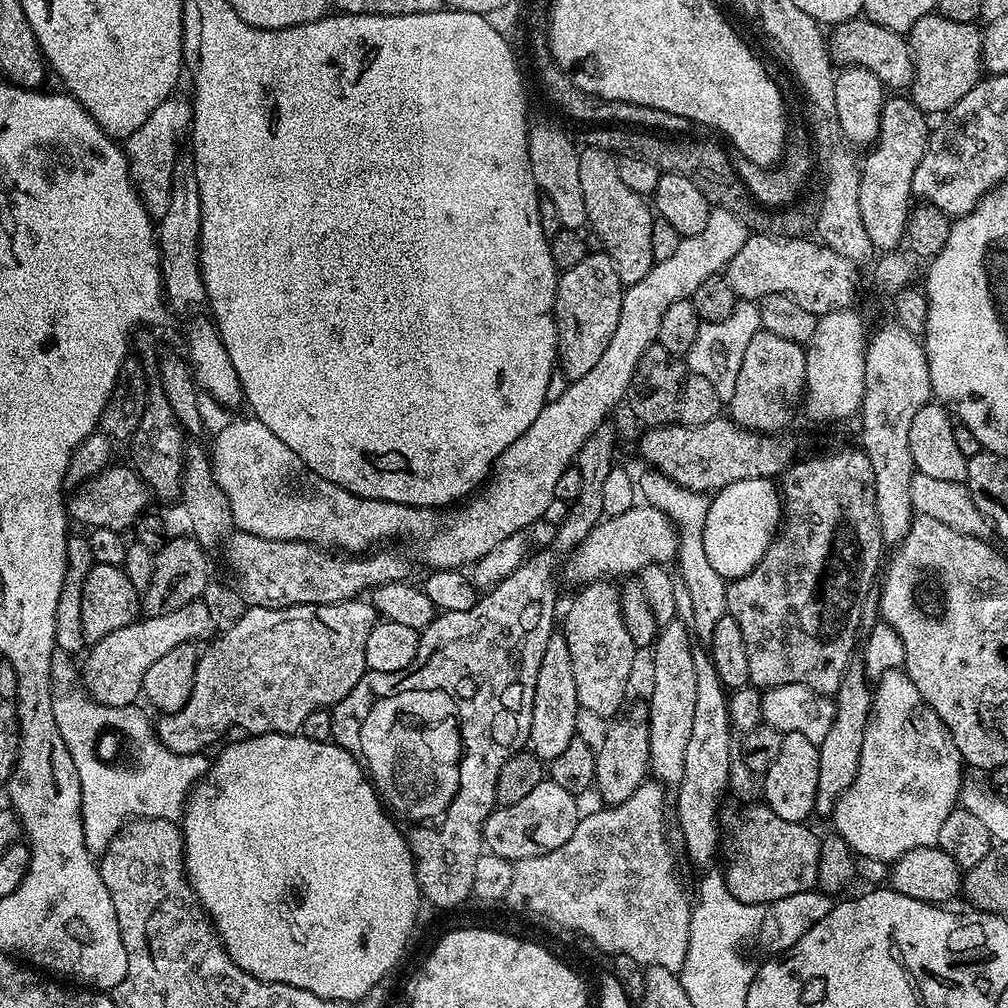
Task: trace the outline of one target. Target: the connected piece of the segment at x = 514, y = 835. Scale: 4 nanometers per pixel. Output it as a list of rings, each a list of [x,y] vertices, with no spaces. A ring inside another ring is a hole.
[[[545,778],[541,784],[534,786],[534,790],[530,790],[530,794],[526,794],[526,798],[522,798],[522,802],[514,802],[514,806],[509,808],[497,806],[492,809],[484,823],[484,848],[491,855],[501,856],[502,859],[513,862],[558,850],[558,846],[562,846],[562,842],[566,842],[570,834],[574,834],[580,821],[582,809],[576,805],[576,800],[577,797],[570,790],[562,790],[562,786],[558,786],[550,778]]]

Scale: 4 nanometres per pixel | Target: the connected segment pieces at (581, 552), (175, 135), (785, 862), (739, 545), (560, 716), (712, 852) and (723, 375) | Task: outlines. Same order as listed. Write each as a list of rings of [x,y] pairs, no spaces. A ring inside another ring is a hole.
[[[640,502],[630,510],[626,510],[626,514],[609,516],[601,520],[598,526],[594,526],[594,530],[590,530],[590,534],[586,534],[586,538],[582,538],[579,546],[573,552],[567,553],[562,564],[562,576],[563,579],[565,576],[570,583],[576,584],[575,586],[592,584],[595,580],[616,578],[612,576],[628,578],[640,573],[642,569],[651,564],[671,565],[675,561],[676,552],[679,549],[680,538],[676,535],[676,525],[673,524],[671,518],[662,514],[662,510],[652,507],[651,504]]]
[[[173,94],[168,99],[158,105],[154,110],[154,114],[150,114],[150,118],[146,118],[146,122],[142,122],[142,126],[138,126],[138,130],[134,130],[134,134],[126,137],[126,155],[128,157],[128,172],[132,175],[132,184],[136,188],[140,200],[146,206],[148,215],[153,221],[160,221],[166,214],[167,208],[170,206],[170,182],[174,178],[174,162],[182,151],[180,139],[185,139],[186,133],[189,131],[192,123],[192,101],[185,98],[183,100],[180,94]]]
[[[763,802],[752,804],[745,810],[744,816],[732,816],[726,820],[726,848],[728,844],[728,861],[722,865],[724,881],[730,886],[730,894],[747,904],[767,906],[775,900],[790,898],[790,894],[811,892],[817,887],[818,854],[820,853],[820,836],[808,829],[807,823],[786,822],[778,818]]]
[[[766,477],[746,478],[726,485],[711,497],[702,542],[706,546],[710,566],[722,574],[725,582],[750,574],[772,545],[772,539],[782,523],[782,492],[774,485]]]
[[[553,631],[547,640],[546,651],[538,670],[534,690],[534,709],[531,711],[528,746],[540,760],[550,762],[562,754],[570,742],[577,737],[577,714],[580,707],[577,702],[577,686],[574,668],[571,665],[570,650],[561,631]]]
[[[693,651],[694,670],[698,676],[698,695],[694,705],[694,723],[690,729],[690,743],[686,745],[686,770],[682,770],[682,782],[676,794],[676,820],[680,823],[680,836],[684,839],[684,848],[696,864],[708,864],[716,856],[716,847],[722,844],[722,824],[716,821],[720,812],[720,799],[729,791],[728,775],[730,758],[734,755],[734,729],[728,722],[728,699],[726,689],[721,684],[712,657],[707,651]]]
[[[740,300],[730,318],[722,322],[701,323],[698,338],[690,346],[686,364],[695,375],[706,378],[714,385],[721,402],[730,402],[734,398],[734,385],[738,382],[738,370],[742,370],[742,358],[746,354],[746,345],[756,332],[761,331],[760,309],[753,301]]]

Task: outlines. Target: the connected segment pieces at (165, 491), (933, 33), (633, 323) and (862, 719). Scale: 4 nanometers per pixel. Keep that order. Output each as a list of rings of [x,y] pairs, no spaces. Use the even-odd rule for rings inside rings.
[[[152,374],[148,378],[148,405],[142,414],[142,422],[138,422],[138,430],[130,441],[132,447],[131,467],[146,481],[149,489],[156,492],[164,500],[177,499],[184,481],[184,445],[186,433],[180,427],[178,418],[166,402],[166,394],[160,385],[159,375]]]
[[[939,14],[923,16],[914,22],[906,34],[914,62],[910,99],[926,114],[950,111],[982,78],[981,35],[976,24],[950,22],[950,18],[942,18]]]
[[[713,207],[710,218],[706,218],[706,227],[699,234],[683,237],[678,246],[678,250],[674,250],[674,255],[671,258],[666,258],[666,262],[656,262],[652,265],[650,274],[646,274],[646,278],[642,278],[638,282],[627,285],[622,298],[622,314],[618,314],[618,330],[614,330],[614,338],[610,342],[610,346],[606,346],[606,354],[602,354],[602,358],[598,358],[598,366],[594,366],[594,370],[589,370],[582,378],[571,381],[568,389],[562,394],[562,398],[557,398],[554,401],[545,403],[544,408],[538,414],[538,418],[534,418],[534,422],[530,422],[530,430],[526,430],[526,434],[522,434],[522,438],[514,441],[499,458],[496,459],[496,466],[491,473],[490,479],[487,481],[486,487],[483,490],[477,491],[467,502],[461,503],[455,510],[437,511],[435,508],[415,508],[414,506],[406,506],[398,502],[386,502],[385,500],[371,500],[370,498],[362,498],[350,494],[350,490],[342,490],[342,486],[334,486],[334,482],[326,482],[326,478],[322,478],[322,474],[314,474],[314,470],[310,470],[310,466],[306,466],[306,462],[302,462],[302,458],[298,458],[298,454],[294,454],[294,450],[290,450],[290,446],[286,446],[286,442],[282,442],[282,438],[278,438],[278,434],[274,434],[274,430],[266,430],[266,426],[262,426],[262,422],[255,418],[247,418],[248,420],[232,420],[220,433],[216,436],[216,441],[213,442],[212,448],[210,444],[210,459],[212,461],[212,469],[214,470],[214,478],[218,482],[218,486],[222,490],[222,494],[226,494],[226,498],[232,507],[232,523],[241,532],[249,532],[250,534],[258,534],[267,540],[301,540],[307,544],[315,544],[325,550],[343,550],[348,554],[364,554],[369,550],[375,549],[381,542],[392,542],[388,540],[401,540],[404,544],[409,544],[416,551],[415,559],[421,560],[424,564],[429,564],[427,567],[432,570],[442,568],[450,568],[453,570],[463,569],[467,566],[472,566],[477,560],[482,559],[484,555],[490,554],[494,546],[498,546],[500,542],[510,538],[511,535],[523,533],[526,528],[532,523],[543,521],[546,514],[546,506],[550,506],[550,502],[556,499],[554,494],[554,486],[558,486],[558,478],[562,478],[562,474],[566,469],[573,467],[576,455],[582,450],[582,446],[586,442],[586,438],[590,438],[590,434],[594,434],[594,430],[605,427],[608,415],[615,410],[616,407],[621,407],[622,401],[627,397],[628,387],[632,384],[634,378],[634,370],[638,366],[638,358],[642,358],[642,354],[646,354],[646,350],[652,344],[657,343],[660,338],[660,327],[662,326],[662,314],[666,314],[666,310],[670,310],[670,306],[674,306],[674,302],[682,302],[691,298],[698,286],[706,282],[712,276],[720,276],[727,269],[728,264],[734,258],[734,254],[742,250],[744,241],[750,235],[750,228],[747,223],[743,224],[741,217],[737,213],[726,210],[725,208]]]
[[[860,662],[849,664],[844,671],[840,689],[836,691],[834,703],[836,713],[826,738],[818,746],[818,794],[816,795],[817,817],[831,817],[836,808],[836,800],[854,782],[860,765],[860,747],[864,741],[864,731],[868,725],[868,717],[872,715],[873,689],[870,677],[864,673],[864,665]]]

